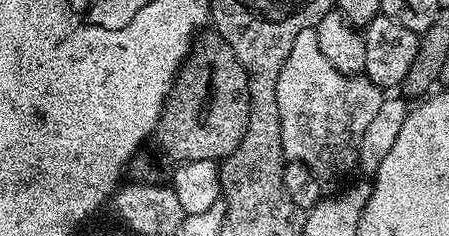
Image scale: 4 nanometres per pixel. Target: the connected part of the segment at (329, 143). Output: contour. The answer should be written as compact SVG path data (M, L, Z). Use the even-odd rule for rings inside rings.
M308 28L295 38L295 46L291 46L291 54L287 54L283 70L279 70L275 98L279 102L279 122L283 126L283 150L286 161L299 162L310 168L318 180L328 182L344 172L354 171L363 130L367 130L371 118L379 114L379 106L383 106L387 96L379 85L369 80L368 76L346 75L340 72L320 49L316 31Z

